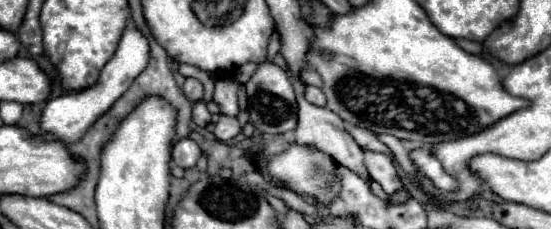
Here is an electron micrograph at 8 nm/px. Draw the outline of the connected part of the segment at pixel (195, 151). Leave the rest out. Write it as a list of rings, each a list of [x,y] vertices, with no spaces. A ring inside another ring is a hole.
[[[189,138],[179,140],[179,142],[175,142],[175,146],[173,146],[173,162],[175,162],[177,166],[185,168],[185,170],[187,170],[187,168],[193,168],[193,166],[197,164],[199,156],[201,156],[199,146],[197,146],[193,140],[189,140]]]

